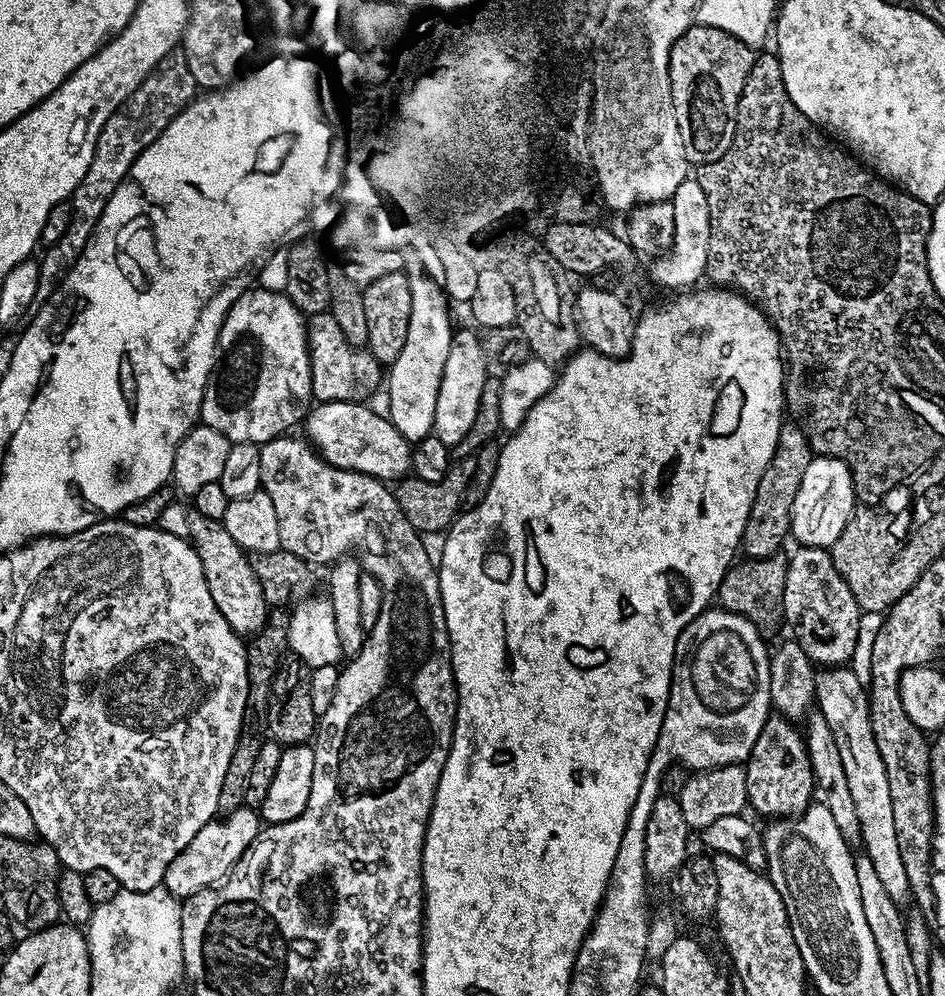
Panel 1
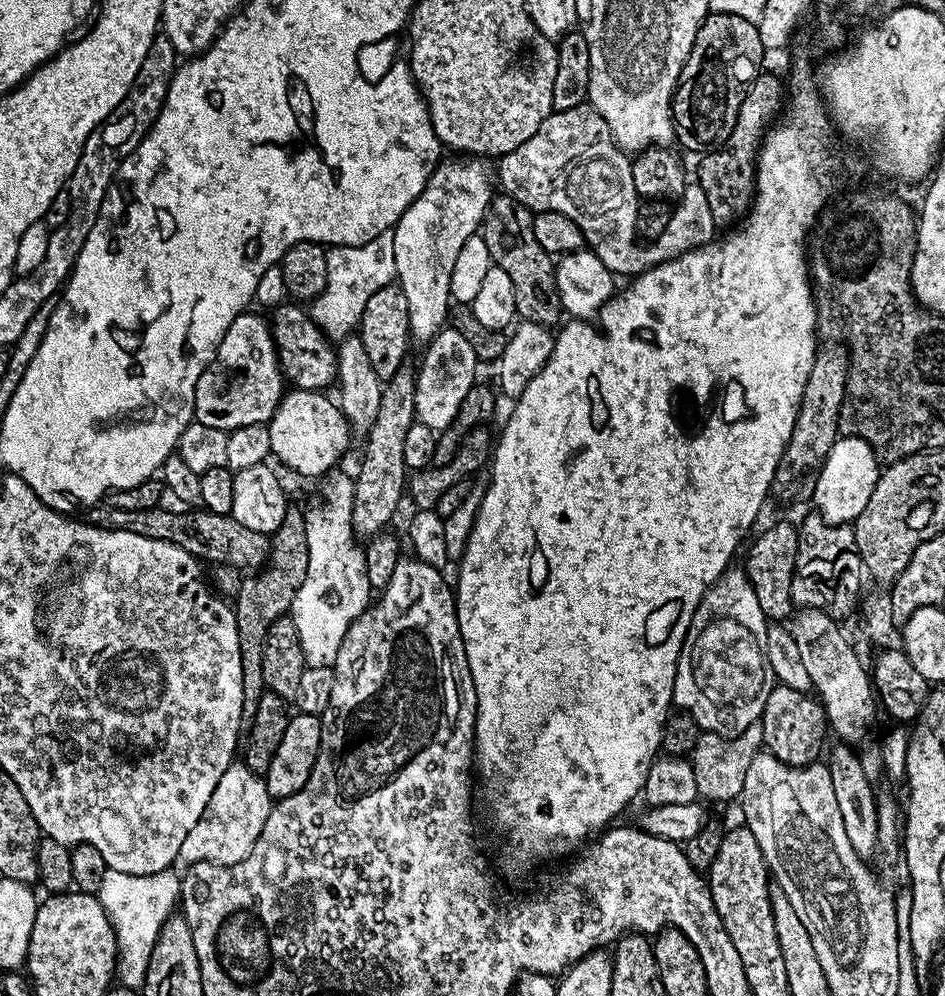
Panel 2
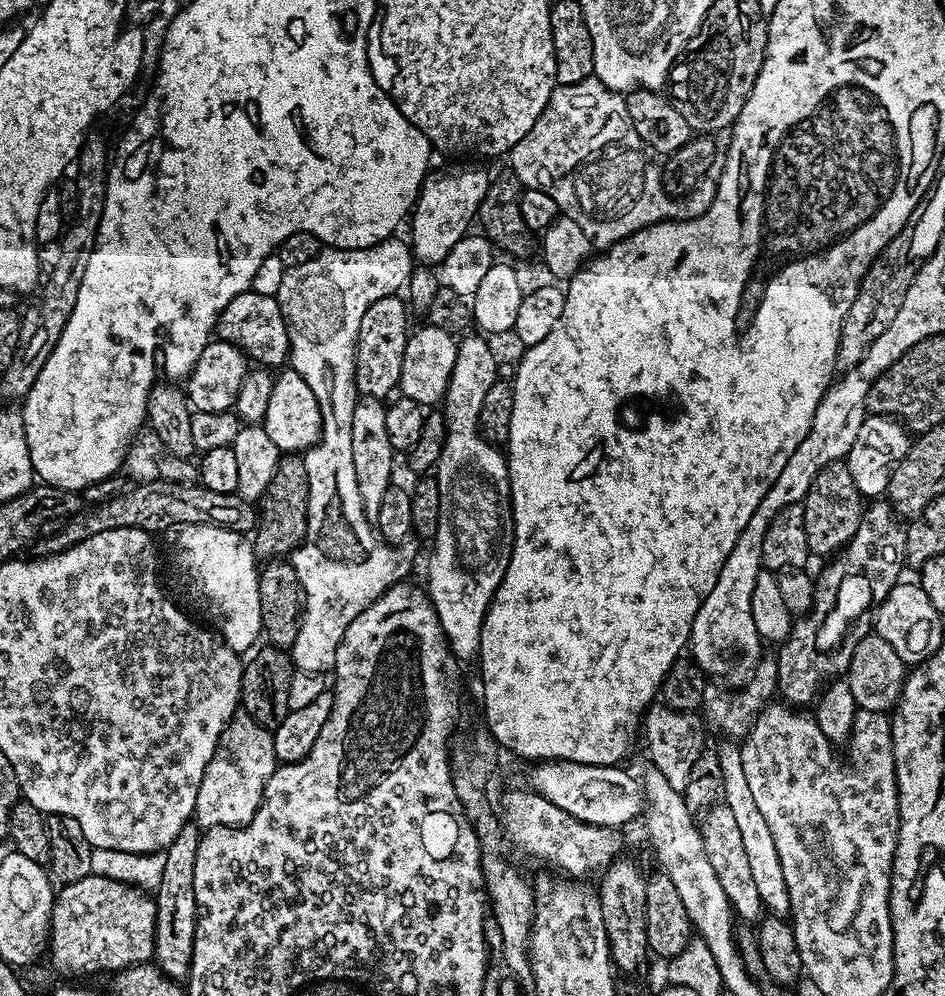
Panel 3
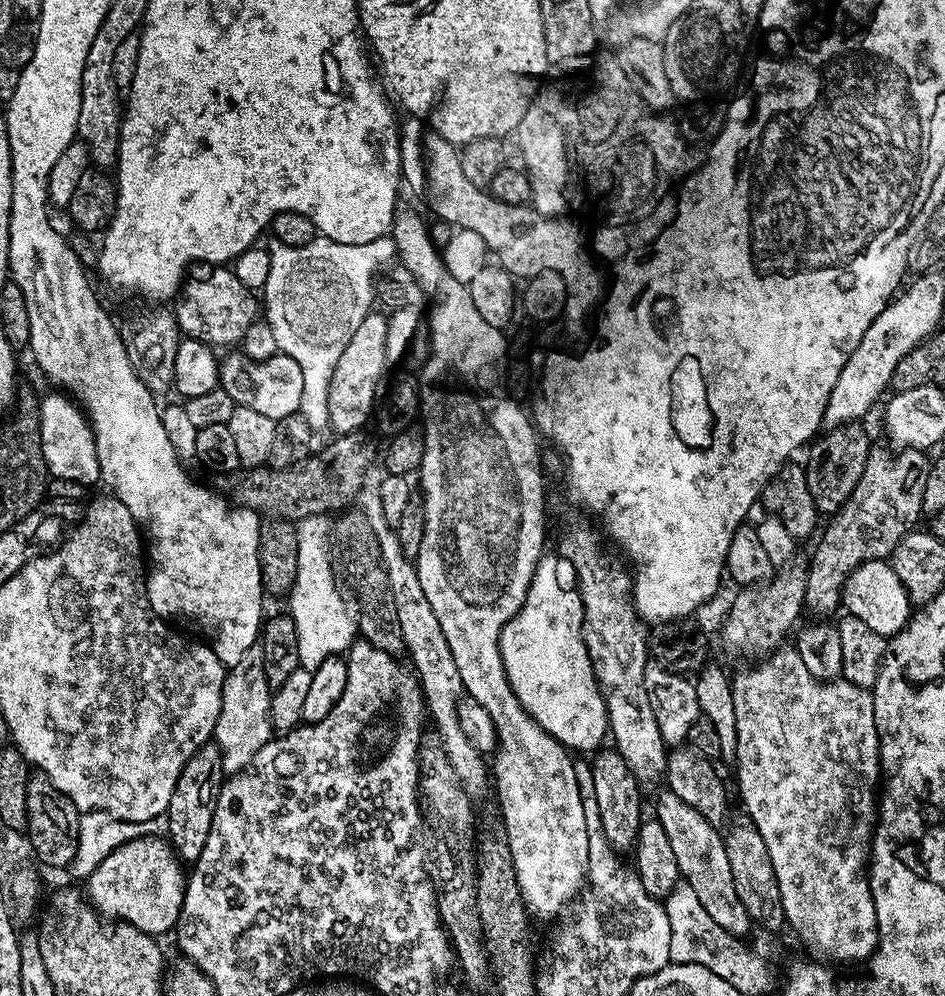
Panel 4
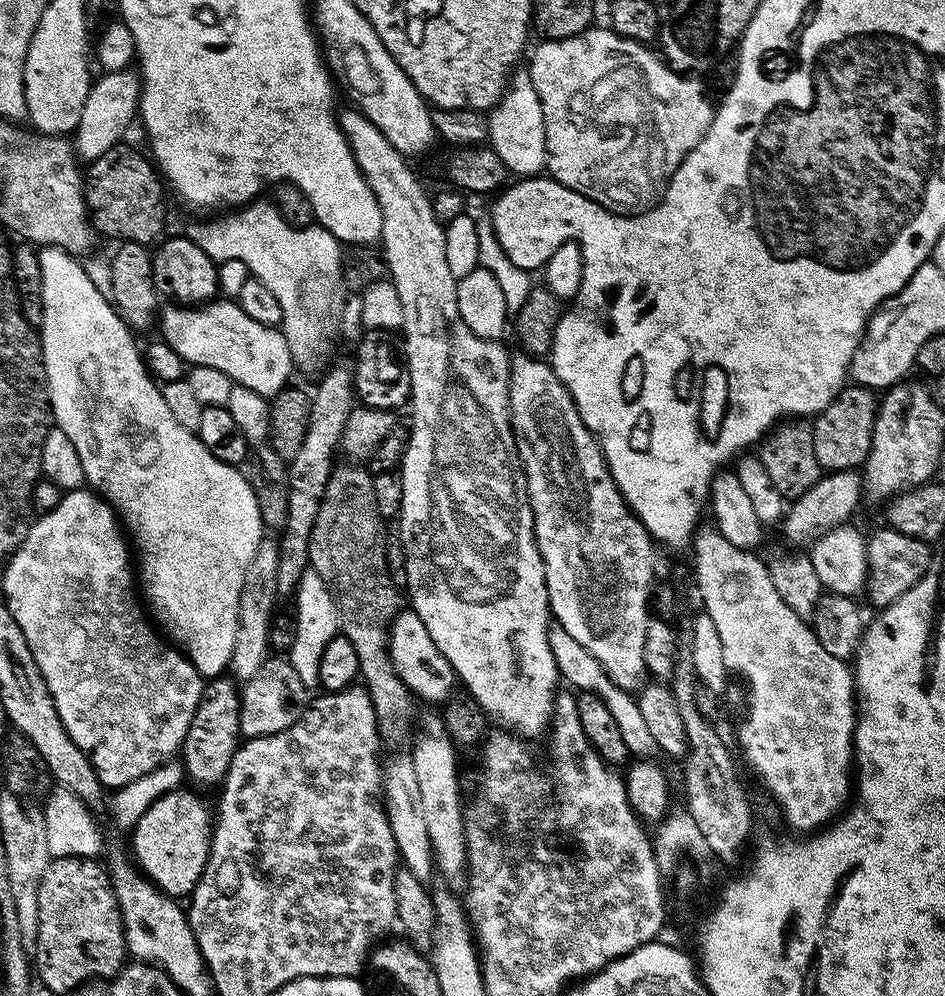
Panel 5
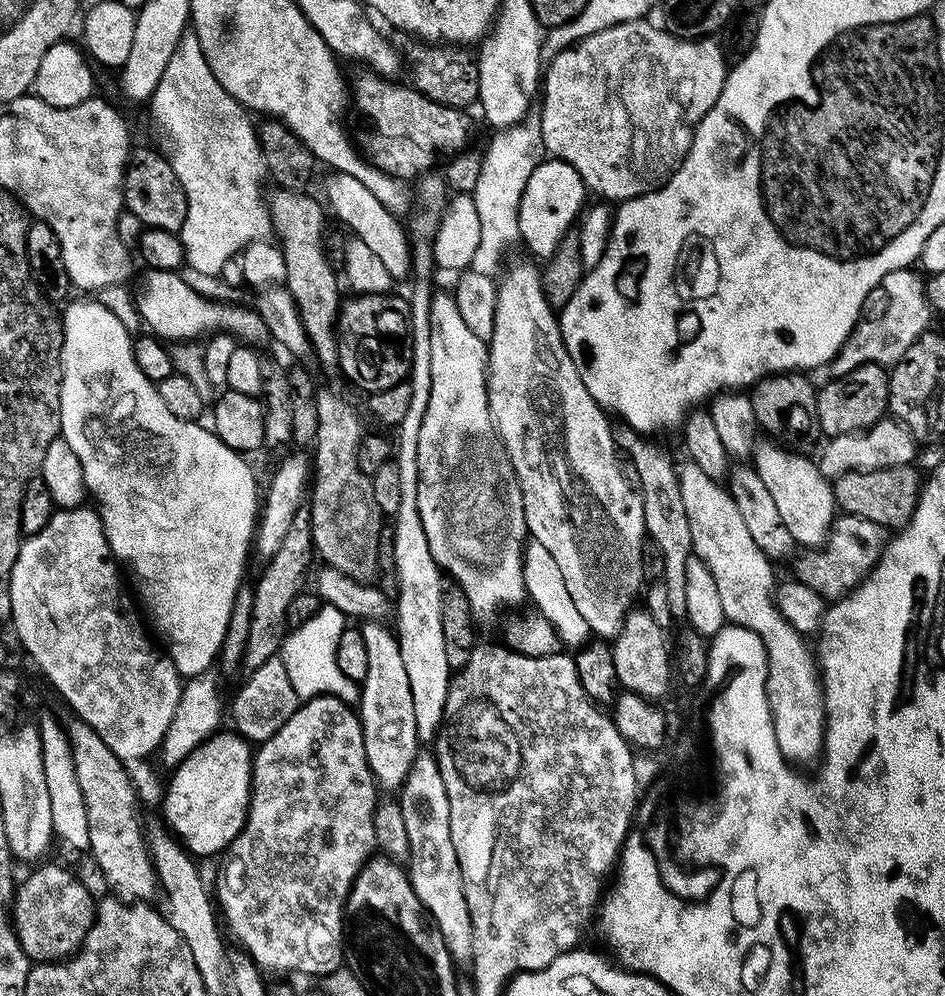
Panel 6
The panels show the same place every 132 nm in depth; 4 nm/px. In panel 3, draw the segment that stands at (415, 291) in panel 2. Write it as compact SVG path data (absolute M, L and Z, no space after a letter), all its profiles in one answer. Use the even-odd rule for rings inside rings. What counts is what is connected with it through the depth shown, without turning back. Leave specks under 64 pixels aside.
M456 162L453 168L444 168L441 172L436 170L429 171L424 178L424 183L420 186L420 194L416 197L414 207L410 212L410 221L412 220L412 240L410 247L412 255L421 265L438 266L454 250L454 242L458 242L463 236L469 235L471 226L477 219L480 211L482 198L486 196L490 172L484 168L479 168L476 162Z

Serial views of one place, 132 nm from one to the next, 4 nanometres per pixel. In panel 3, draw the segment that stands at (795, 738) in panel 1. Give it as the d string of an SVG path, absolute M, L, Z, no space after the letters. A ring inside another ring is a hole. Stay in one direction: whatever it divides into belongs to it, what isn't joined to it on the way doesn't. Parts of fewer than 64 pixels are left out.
M873 504L873 508L865 507L854 538L825 563L829 564L820 577L815 577L812 607L793 623L780 656L775 657L778 692L789 705L811 705L829 681L847 673L854 646L870 632L869 617L867 620L864 615L881 604L901 579L900 567L906 564L905 525L894 515L891 504Z

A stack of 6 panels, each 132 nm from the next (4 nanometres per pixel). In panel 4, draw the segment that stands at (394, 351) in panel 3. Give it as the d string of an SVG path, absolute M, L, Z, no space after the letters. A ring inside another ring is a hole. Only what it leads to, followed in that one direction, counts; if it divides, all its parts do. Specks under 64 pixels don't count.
M369 310L366 318L362 318L361 324L354 330L350 342L338 357L338 363L334 365L334 374L330 374L330 384L326 390L326 410L328 411L328 428L336 434L346 432L358 432L365 426L364 423L371 421L376 406L376 393L380 389L382 379L385 377L384 368L389 367L386 358L386 326L388 316L383 311Z

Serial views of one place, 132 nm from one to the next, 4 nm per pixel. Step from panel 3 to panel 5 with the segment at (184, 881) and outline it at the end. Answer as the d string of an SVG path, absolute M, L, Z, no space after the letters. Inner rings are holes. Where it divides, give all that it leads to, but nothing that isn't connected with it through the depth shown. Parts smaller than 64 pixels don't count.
M231 675L211 677L204 685L204 693L198 702L198 710L194 710L194 718L190 718L190 730L186 730L186 738L182 749L182 763L187 779L196 784L216 784L223 781L228 773L230 762L236 749L242 743L240 734L240 693L241 685Z

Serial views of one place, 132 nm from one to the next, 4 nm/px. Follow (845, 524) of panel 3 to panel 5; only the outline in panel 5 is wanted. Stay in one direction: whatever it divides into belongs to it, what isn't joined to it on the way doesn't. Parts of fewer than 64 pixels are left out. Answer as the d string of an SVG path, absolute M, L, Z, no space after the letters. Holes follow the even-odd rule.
M845 386L833 398L830 406L816 413L812 424L814 454L825 473L856 470L867 460L872 449L877 407L878 400L873 389Z

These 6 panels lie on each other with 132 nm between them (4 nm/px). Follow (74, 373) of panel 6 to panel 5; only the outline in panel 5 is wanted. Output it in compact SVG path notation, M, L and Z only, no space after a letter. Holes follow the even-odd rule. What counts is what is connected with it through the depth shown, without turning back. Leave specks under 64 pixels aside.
M44 246L39 249L38 253L41 264L42 312L38 331L40 333L40 349L44 355L44 379L48 386L48 402L52 405L52 418L55 427L63 430L66 438L70 438L70 442L74 442L74 450L78 450L78 458L82 458L82 470L87 487L111 504L113 512L122 521L123 527L127 529L130 536L130 531L132 531L133 537L131 536L131 539L134 541L135 555L137 557L140 555L144 559L141 564L140 561L138 564L142 592L146 597L146 604L150 612L150 607L152 607L153 613L151 612L151 615L153 617L156 615L168 627L167 639L192 661L192 665L200 671L201 676L205 678L223 676L231 665L234 654L234 634L238 630L238 602L242 594L242 586L246 582L246 570L250 570L250 562L254 562L254 554L262 539L258 498L252 489L251 479L247 475L244 477L237 465L227 464L214 458L214 454L210 454L210 450L206 450L206 446L195 431L179 424L166 404L166 399L161 392L161 385L150 375L141 349L139 352L135 342L132 341L132 337L134 337L132 328L125 323L124 317L114 307L113 301L109 297L98 294L94 282L90 282L90 278L86 274L84 264L81 261L76 261L79 259L73 253L63 252L60 248Z

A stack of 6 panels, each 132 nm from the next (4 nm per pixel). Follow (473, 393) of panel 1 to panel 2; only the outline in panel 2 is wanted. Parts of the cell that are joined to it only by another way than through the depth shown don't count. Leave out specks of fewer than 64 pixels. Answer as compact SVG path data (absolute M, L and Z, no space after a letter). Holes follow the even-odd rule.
M453 326L441 328L434 339L427 341L424 357L418 360L415 369L416 385L413 390L413 410L419 423L430 426L434 433L443 433L455 420L462 406L462 398L470 394L473 384L477 383L476 368L478 361L464 334Z

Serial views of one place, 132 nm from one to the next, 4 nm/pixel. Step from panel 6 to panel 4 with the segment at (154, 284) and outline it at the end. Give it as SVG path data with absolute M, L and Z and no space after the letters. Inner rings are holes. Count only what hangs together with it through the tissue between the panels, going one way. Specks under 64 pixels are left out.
M243 353L223 357L220 363L219 387L226 390L238 406L252 409L271 420L278 421L295 415L300 408L303 387L302 370L294 358L276 353L260 362L247 360Z

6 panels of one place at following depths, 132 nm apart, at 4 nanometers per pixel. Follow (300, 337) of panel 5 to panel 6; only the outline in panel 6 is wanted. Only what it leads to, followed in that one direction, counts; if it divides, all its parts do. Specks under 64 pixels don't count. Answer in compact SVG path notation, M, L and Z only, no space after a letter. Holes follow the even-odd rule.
M192 30L185 31L170 62L166 62L166 70L162 70L162 78L158 78L158 86L151 94L151 104L152 120L168 142L167 160L172 164L174 174L186 194L186 220L178 235L184 247L187 267L199 273L217 275L218 262L233 259L252 240L263 240L272 232L272 215L268 212L266 191L260 185L266 180L266 169L257 125L252 125L253 117L249 109L222 90Z

